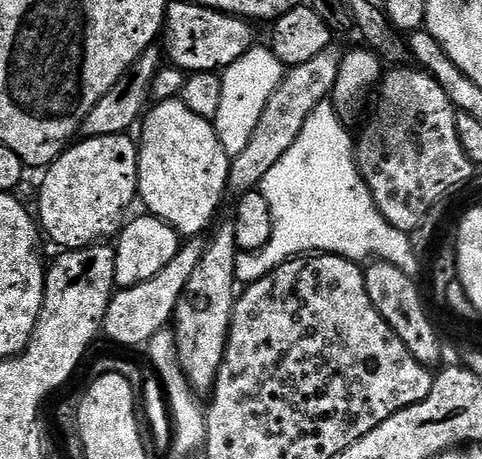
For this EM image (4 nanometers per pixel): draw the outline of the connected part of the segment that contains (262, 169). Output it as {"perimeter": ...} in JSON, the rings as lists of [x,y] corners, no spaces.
{"perimeter":[[[333,44],[319,56],[285,73],[278,90],[266,104],[250,142],[246,144],[242,154],[233,157],[229,163],[227,191],[231,195],[233,193],[233,197],[239,198],[253,191],[264,180],[275,162],[278,162],[282,154],[293,145],[309,114],[331,95],[334,82],[337,81],[343,53],[343,47],[340,48],[338,44]]]}

